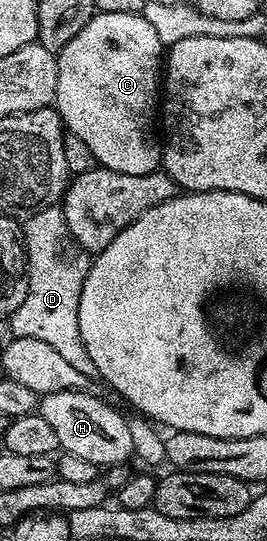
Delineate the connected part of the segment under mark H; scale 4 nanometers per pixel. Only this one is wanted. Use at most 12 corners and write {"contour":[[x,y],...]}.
{"contour":[[92,391],[46,393],[63,452],[97,467],[133,456],[129,418]]}

